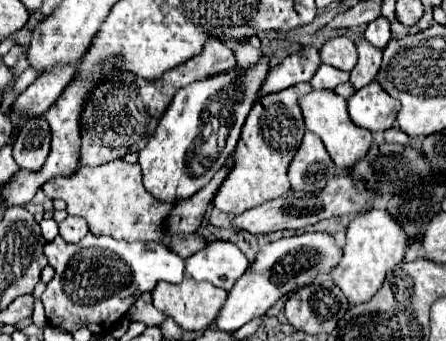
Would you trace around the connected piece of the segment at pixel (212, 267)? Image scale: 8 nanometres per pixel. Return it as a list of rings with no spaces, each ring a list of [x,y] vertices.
[[[210,241],[184,263],[188,277],[196,281],[208,281],[226,291],[234,287],[238,277],[250,265],[244,253],[230,241]]]

